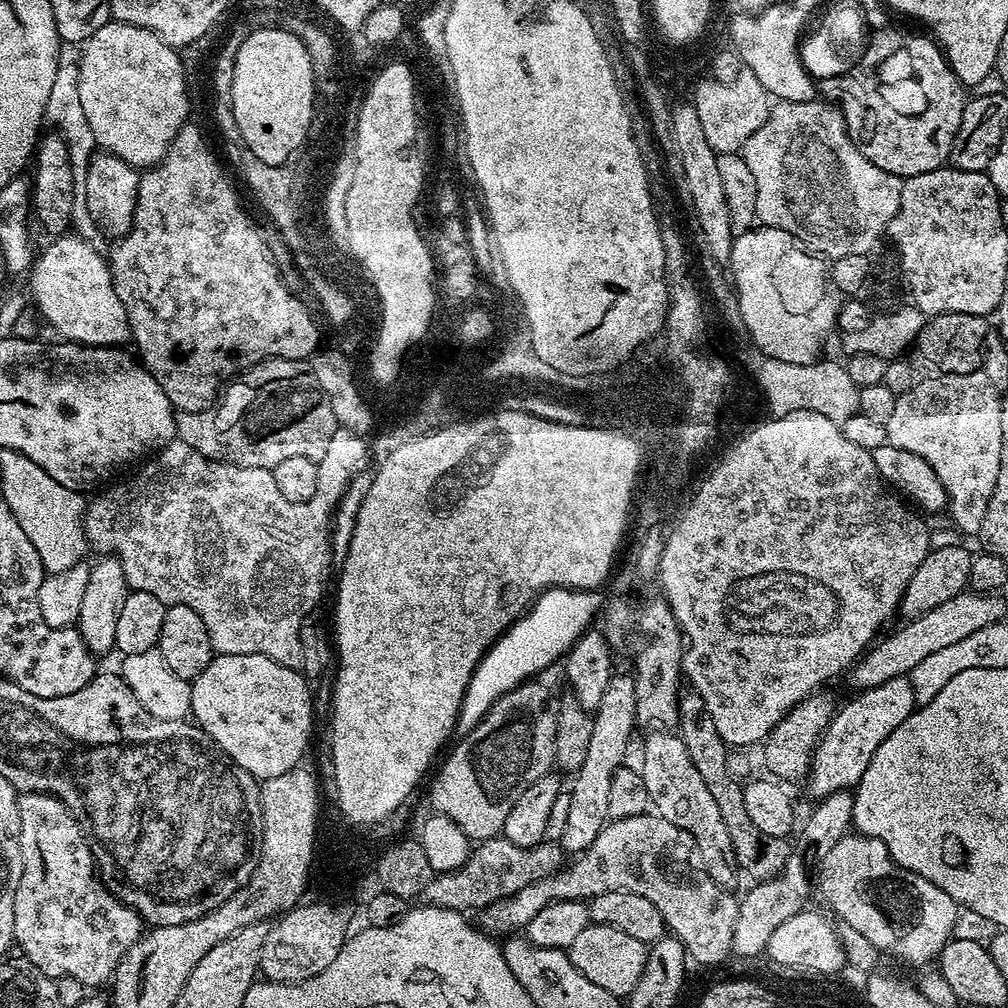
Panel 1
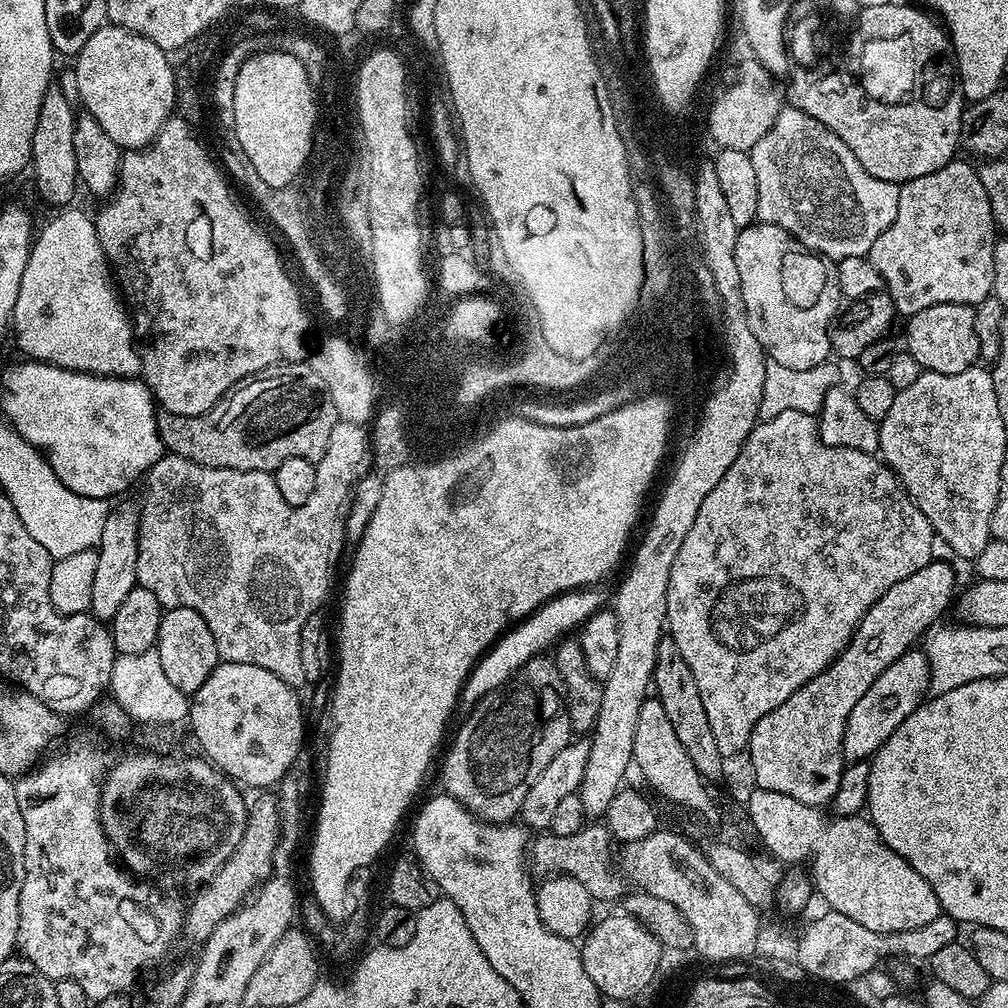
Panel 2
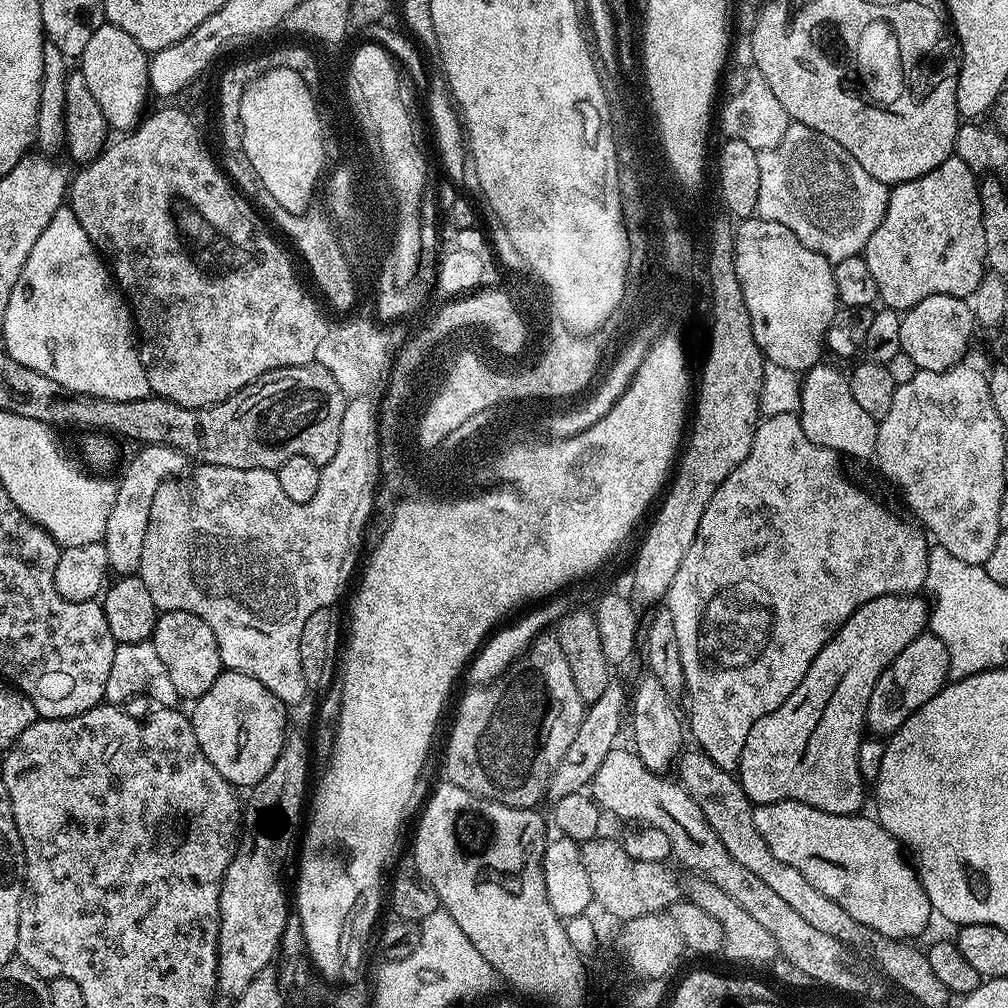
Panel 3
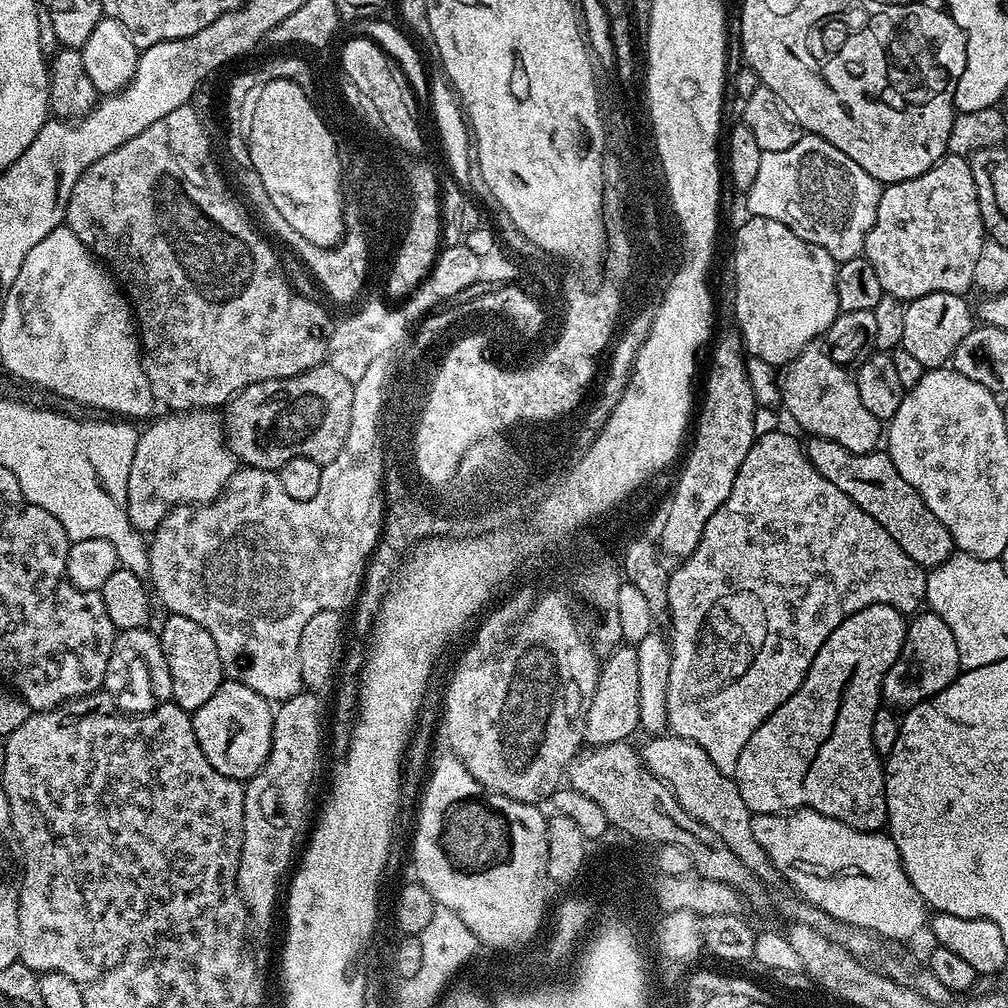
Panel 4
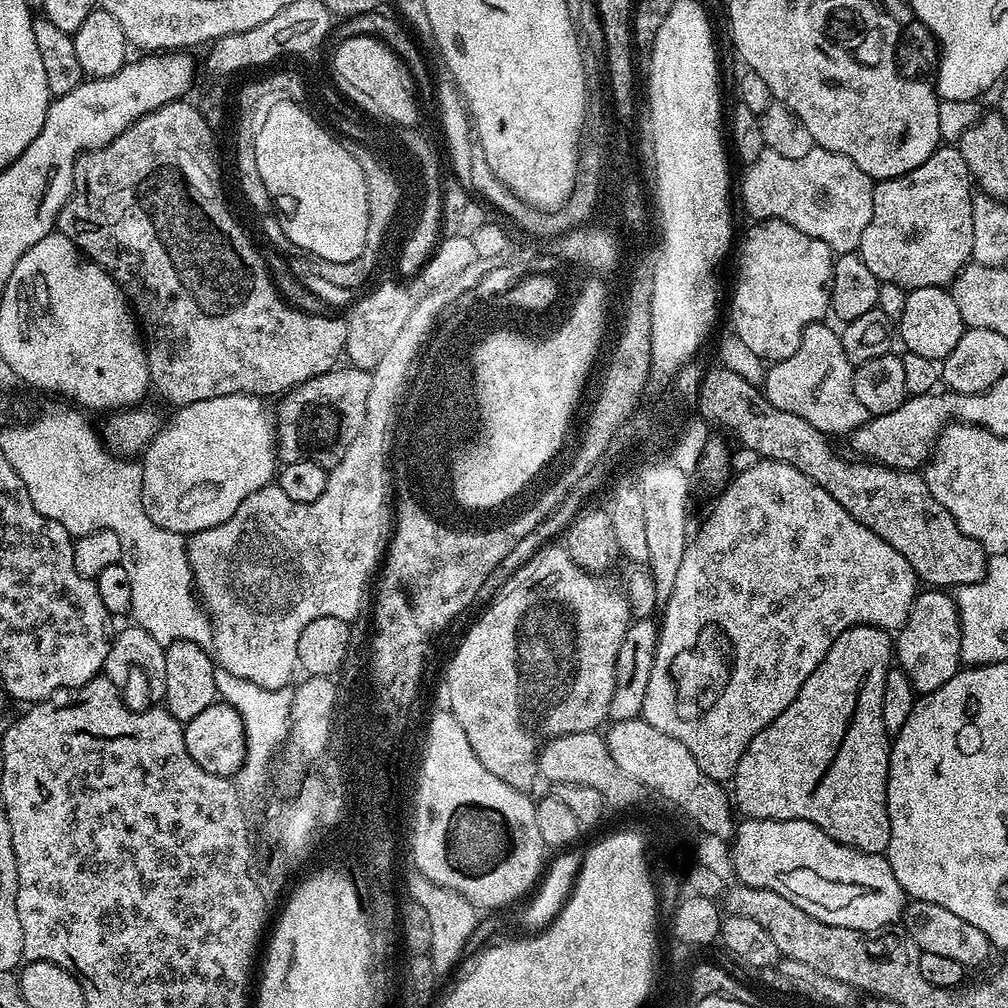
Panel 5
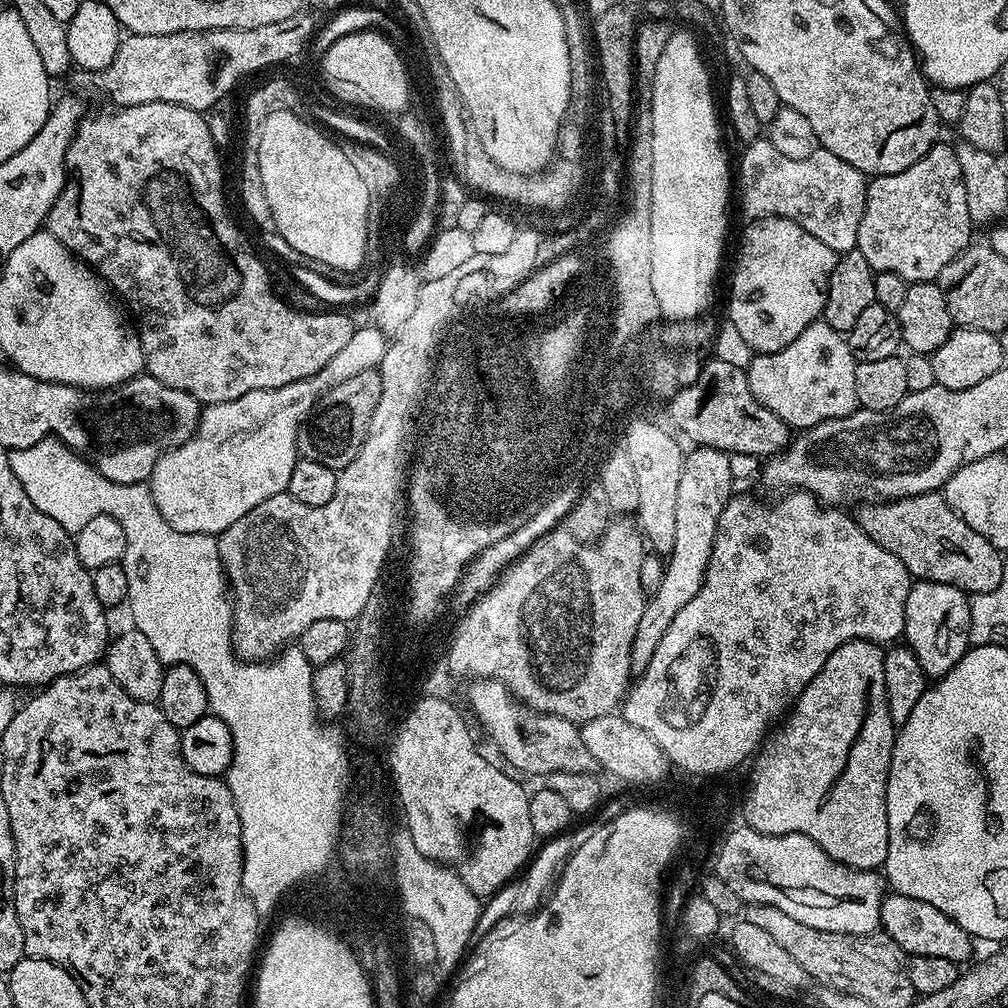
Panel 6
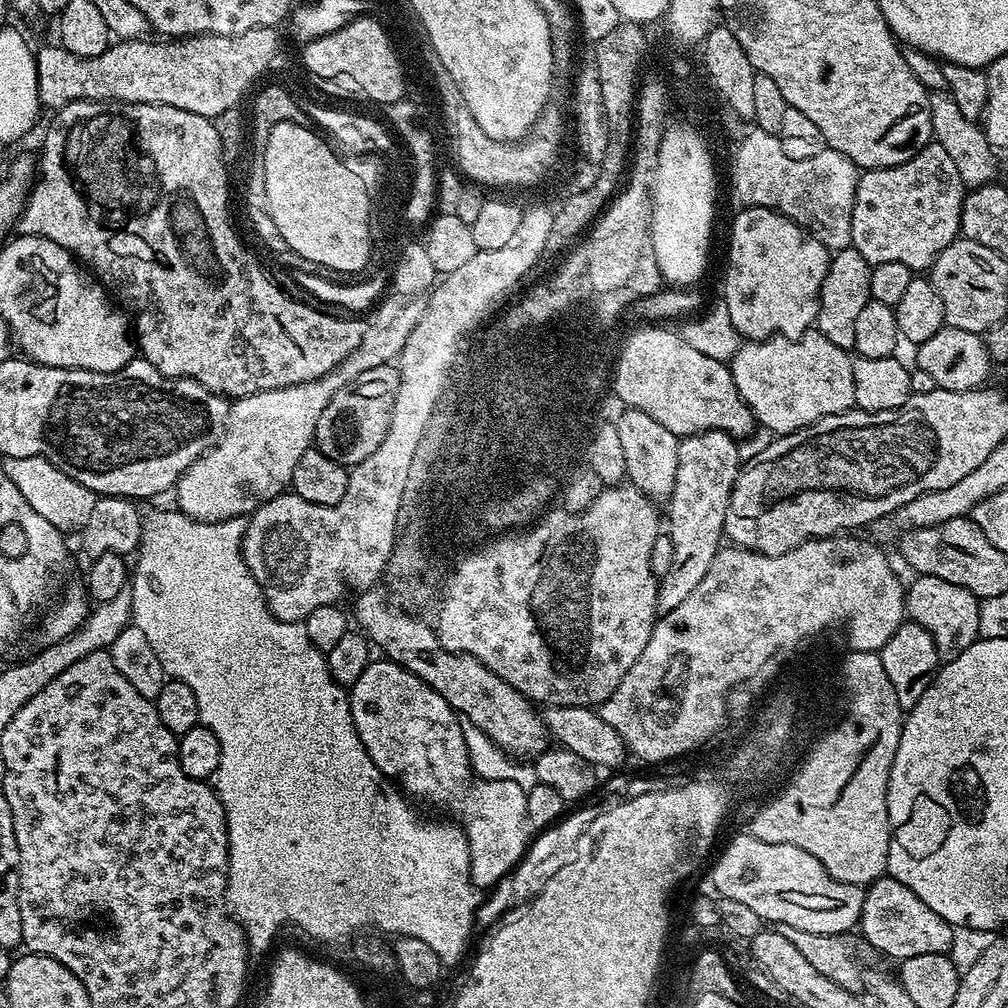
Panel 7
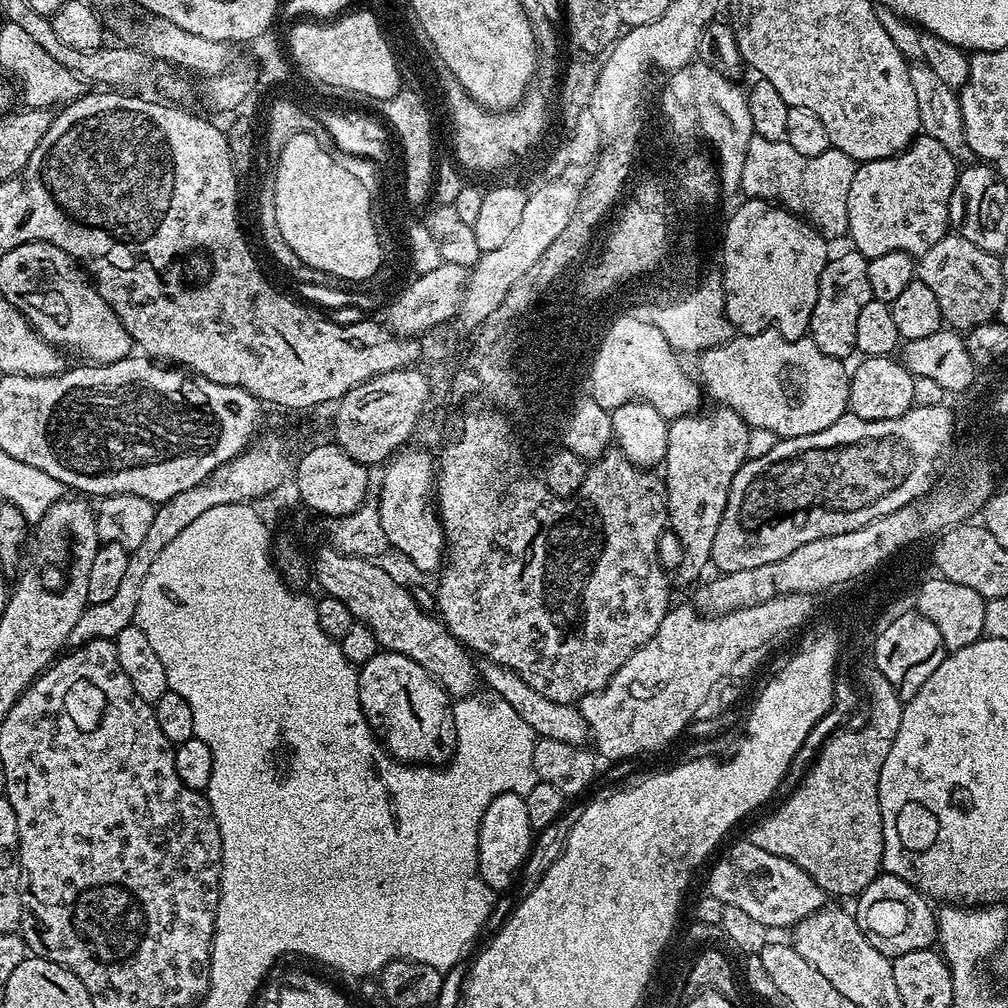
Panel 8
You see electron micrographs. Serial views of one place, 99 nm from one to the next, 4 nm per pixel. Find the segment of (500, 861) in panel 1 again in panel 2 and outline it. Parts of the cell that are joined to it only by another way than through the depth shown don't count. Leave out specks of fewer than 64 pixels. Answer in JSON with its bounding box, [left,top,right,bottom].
[526,822,626,901]

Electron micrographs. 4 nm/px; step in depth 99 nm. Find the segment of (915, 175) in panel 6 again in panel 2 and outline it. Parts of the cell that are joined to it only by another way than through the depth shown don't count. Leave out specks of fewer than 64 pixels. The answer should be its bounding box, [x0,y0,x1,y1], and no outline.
[868,159,998,317]

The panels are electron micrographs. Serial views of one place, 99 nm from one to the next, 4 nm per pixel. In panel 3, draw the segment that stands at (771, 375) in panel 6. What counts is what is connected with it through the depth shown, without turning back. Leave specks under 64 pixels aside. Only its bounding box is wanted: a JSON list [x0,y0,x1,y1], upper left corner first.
[798,362,879,461]

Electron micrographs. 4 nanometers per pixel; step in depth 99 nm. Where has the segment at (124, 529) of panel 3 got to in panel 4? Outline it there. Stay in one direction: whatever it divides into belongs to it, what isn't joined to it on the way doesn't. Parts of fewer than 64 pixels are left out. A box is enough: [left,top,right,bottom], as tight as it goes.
[126,410,238,534]

